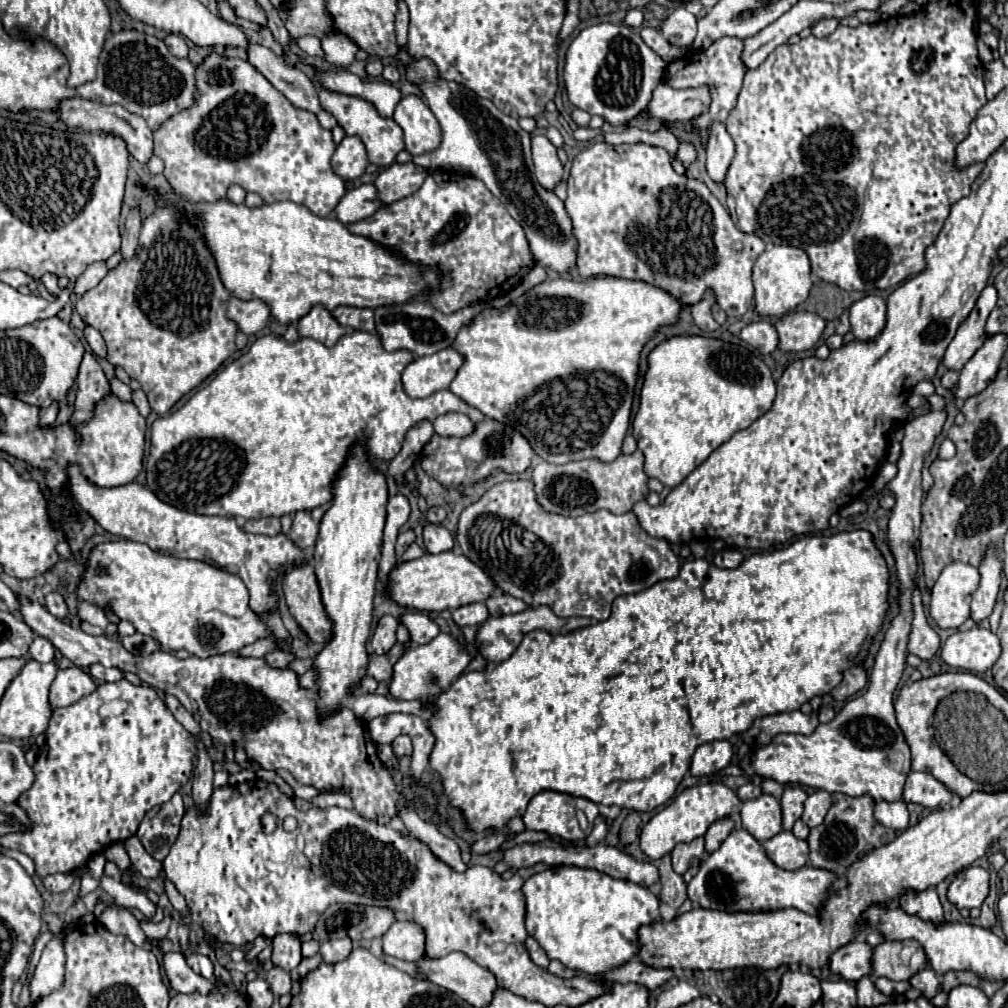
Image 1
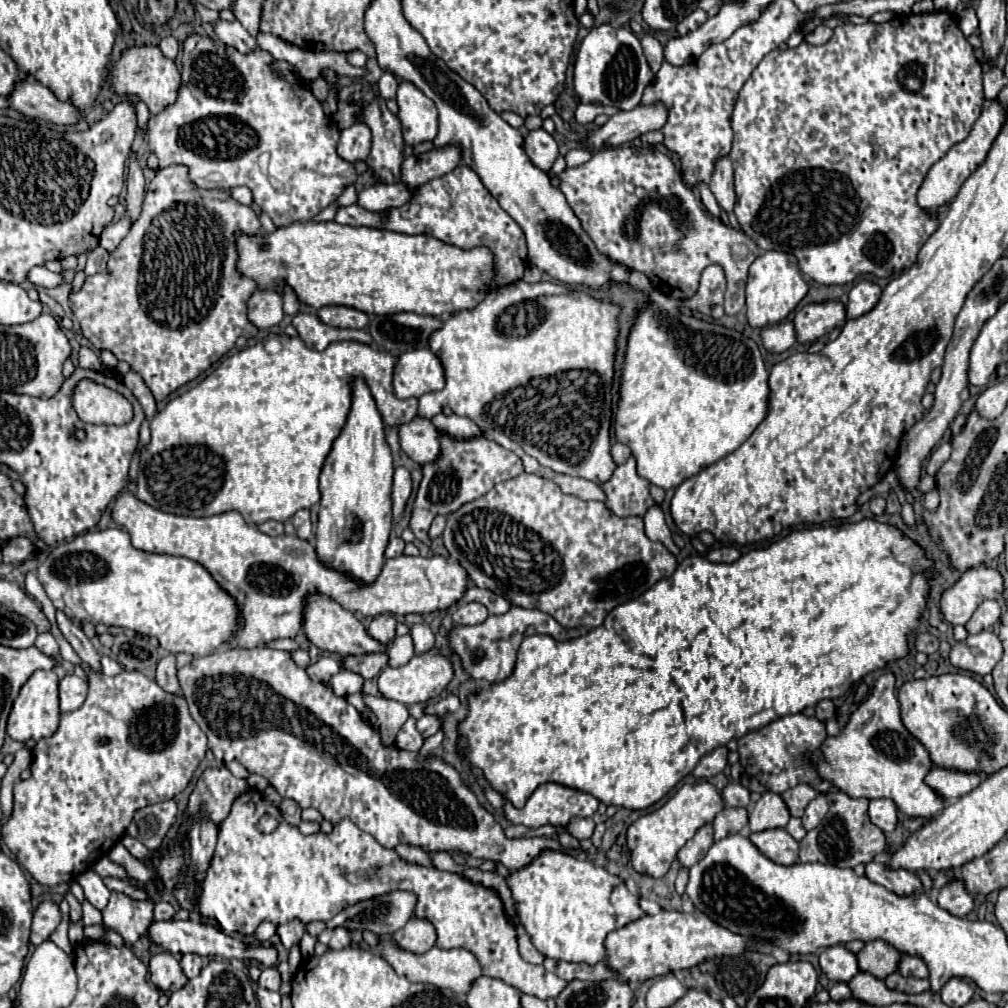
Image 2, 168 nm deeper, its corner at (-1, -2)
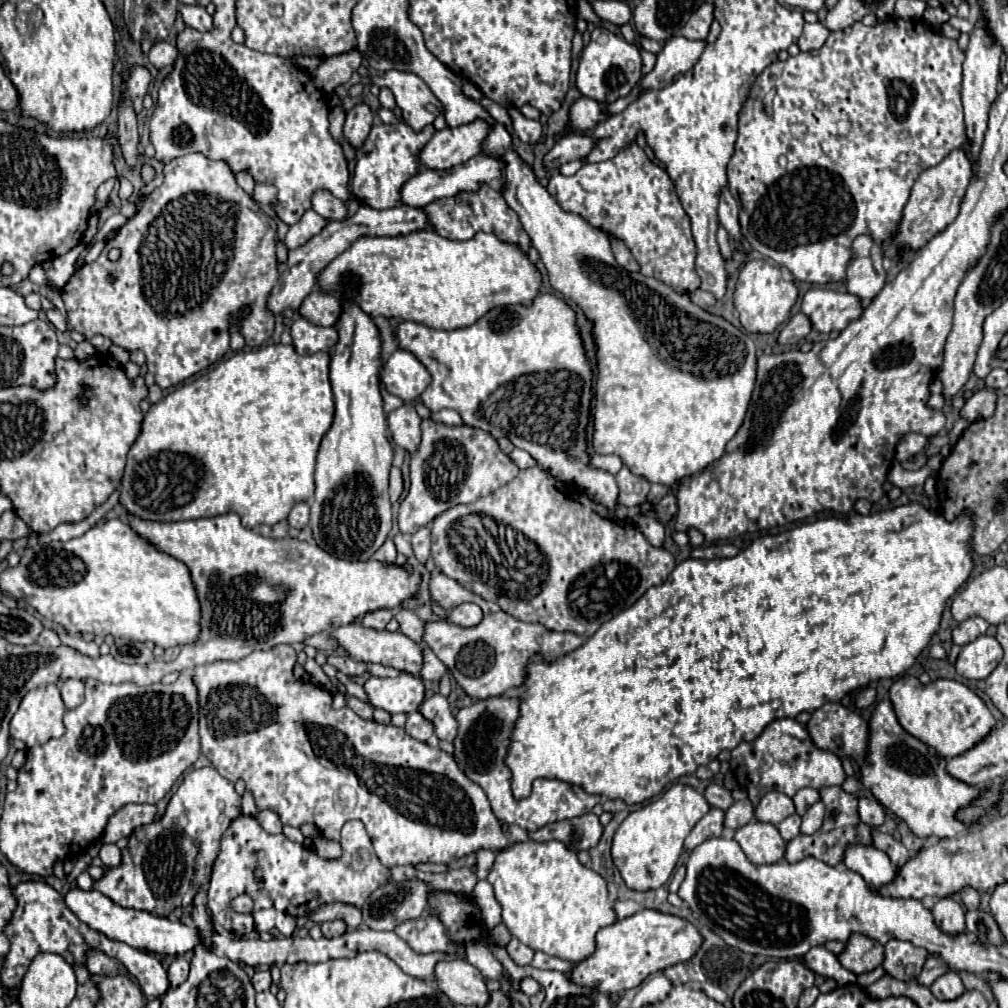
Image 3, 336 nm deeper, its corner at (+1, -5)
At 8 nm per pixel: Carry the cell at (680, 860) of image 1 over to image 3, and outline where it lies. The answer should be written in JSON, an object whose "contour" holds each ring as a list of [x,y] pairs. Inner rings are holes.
{"contour":[[[712,807],[712,809],[696,823],[696,827],[690,831],[690,835],[686,837],[686,841],[684,841],[684,851],[690,853],[690,851],[694,851],[700,843],[704,843],[706,839],[720,837],[722,831],[724,831],[722,823],[724,823],[724,811]]]}

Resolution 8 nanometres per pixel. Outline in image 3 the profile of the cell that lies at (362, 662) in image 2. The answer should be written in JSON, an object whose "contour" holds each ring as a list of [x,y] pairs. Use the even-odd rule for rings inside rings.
{"contour":[[[330,655],[328,657],[328,663],[334,665],[340,673],[348,675],[348,677],[356,677],[356,675],[364,675],[366,673],[366,663],[360,663],[360,661],[354,661],[350,659],[348,655]]]}

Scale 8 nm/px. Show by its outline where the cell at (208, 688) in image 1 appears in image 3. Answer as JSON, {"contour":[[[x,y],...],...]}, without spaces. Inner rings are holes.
{"contour":[[[276,645],[270,651],[254,651],[254,653],[250,653],[248,657],[244,657],[240,661],[216,661],[216,663],[200,665],[192,673],[194,675],[194,683],[198,687],[202,753],[212,761],[212,765],[218,769],[218,773],[224,775],[226,779],[230,779],[230,781],[244,779],[246,781],[246,789],[250,789],[254,799],[256,799],[258,809],[272,809],[272,811],[276,811],[284,825],[300,827],[304,823],[314,823],[320,829],[320,833],[326,839],[332,839],[332,841],[340,839],[340,829],[342,829],[342,825],[346,821],[360,819],[360,821],[364,821],[364,827],[366,827],[366,831],[368,831],[368,835],[372,839],[372,845],[374,845],[374,851],[376,851],[378,859],[386,867],[418,865],[418,863],[450,863],[452,859],[466,857],[470,853],[478,853],[480,849],[490,849],[490,851],[498,853],[504,847],[512,845],[508,841],[506,833],[502,831],[500,821],[492,815],[488,797],[484,795],[482,787],[476,787],[476,783],[472,783],[468,779],[468,775],[464,775],[464,771],[460,771],[460,767],[456,765],[452,755],[444,753],[442,749],[434,749],[434,747],[430,747],[426,743],[420,743],[420,741],[408,737],[398,727],[380,725],[376,721],[364,721],[350,707],[334,709],[330,691],[326,691],[326,689],[322,689],[320,685],[314,685],[314,683],[298,681],[292,675],[294,663],[296,663],[296,651],[290,645]]]}

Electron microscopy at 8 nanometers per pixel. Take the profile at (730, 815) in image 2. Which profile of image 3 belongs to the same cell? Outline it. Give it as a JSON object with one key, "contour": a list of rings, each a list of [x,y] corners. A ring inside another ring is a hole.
{"contour":[[[748,799],[744,801],[736,801],[728,811],[726,811],[726,819],[724,819],[724,827],[726,829],[740,829],[746,823],[750,823],[754,819],[754,809],[752,803]]]}

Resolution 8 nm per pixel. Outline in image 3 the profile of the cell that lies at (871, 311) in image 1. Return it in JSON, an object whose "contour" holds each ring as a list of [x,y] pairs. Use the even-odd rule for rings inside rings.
{"contour":[[[858,237],[852,243],[854,257],[848,267],[846,287],[860,301],[872,301],[884,287],[886,271],[882,267],[882,249],[870,237]]]}

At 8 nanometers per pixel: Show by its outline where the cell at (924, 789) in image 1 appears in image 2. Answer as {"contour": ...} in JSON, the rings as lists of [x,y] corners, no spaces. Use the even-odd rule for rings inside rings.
{"contour":[[[936,766],[926,776],[926,784],[930,784],[944,800],[956,800],[976,788],[984,778],[984,772],[960,772]]]}

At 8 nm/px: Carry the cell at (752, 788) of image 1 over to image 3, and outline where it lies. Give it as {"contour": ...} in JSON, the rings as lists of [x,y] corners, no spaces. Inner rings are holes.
{"contour":[[[712,783],[712,785],[706,787],[704,797],[706,797],[706,801],[708,801],[712,807],[718,807],[718,809],[722,809],[722,811],[726,811],[726,809],[734,803],[732,793],[730,793],[726,787],[720,787],[720,785],[716,785],[716,783]]]}

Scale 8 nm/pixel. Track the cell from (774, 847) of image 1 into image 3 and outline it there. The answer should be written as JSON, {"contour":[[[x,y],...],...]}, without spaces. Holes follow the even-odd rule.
{"contour":[[[752,821],[740,827],[734,839],[740,843],[746,857],[756,865],[778,863],[784,857],[786,841],[780,837],[780,831],[770,823]]]}

